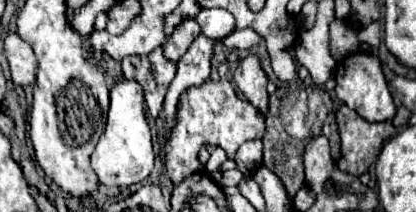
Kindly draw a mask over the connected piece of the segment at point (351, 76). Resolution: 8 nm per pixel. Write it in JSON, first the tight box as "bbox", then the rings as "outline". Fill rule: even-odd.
{"bbox":[335,53,395,123],"outline":[[[351,53],[345,59],[337,63],[335,69],[335,95],[341,99],[347,107],[357,111],[365,121],[377,123],[377,121],[391,121],[395,117],[395,103],[387,87],[387,79],[383,75],[381,63],[371,53]]]}

